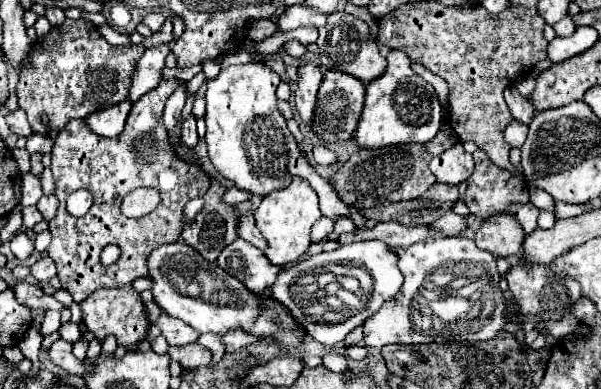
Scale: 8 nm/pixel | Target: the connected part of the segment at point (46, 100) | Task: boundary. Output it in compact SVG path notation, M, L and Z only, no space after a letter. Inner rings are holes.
M67 18L61 26L51 28L47 36L37 38L17 82L19 108L27 114L33 132L53 134L63 130L71 118L87 118L93 112L123 102L143 50L143 46L111 46L99 34L99 28L83 18ZM45 116L49 124L43 122Z

